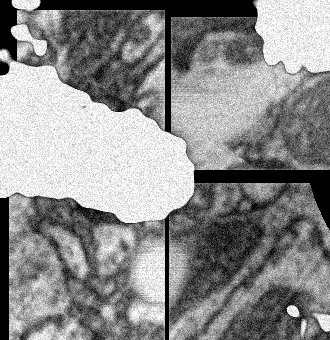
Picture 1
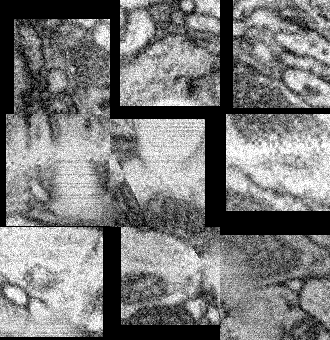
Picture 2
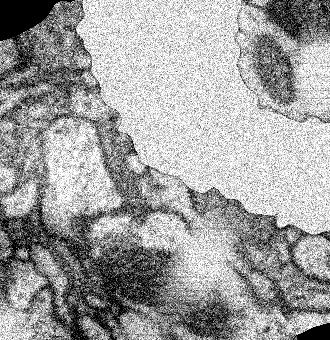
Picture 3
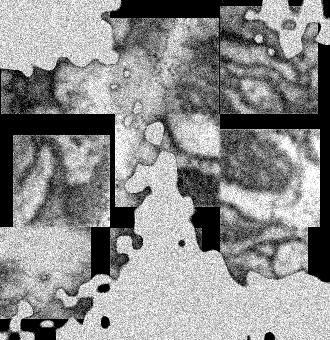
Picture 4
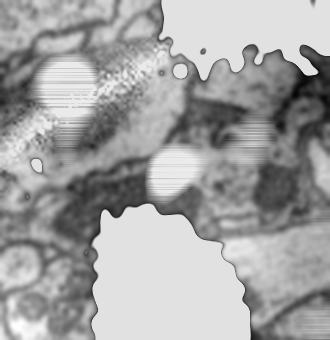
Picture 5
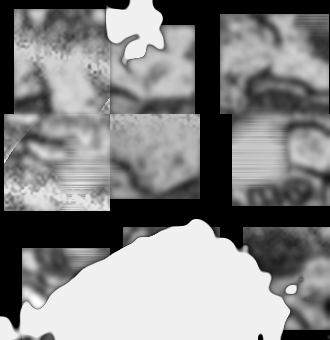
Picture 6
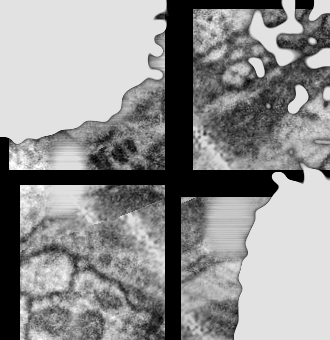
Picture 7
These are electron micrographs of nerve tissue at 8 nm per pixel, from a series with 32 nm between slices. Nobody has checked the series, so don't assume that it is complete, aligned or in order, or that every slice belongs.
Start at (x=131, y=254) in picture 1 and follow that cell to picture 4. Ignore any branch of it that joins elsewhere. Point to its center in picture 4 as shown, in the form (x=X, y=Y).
(x=80, y=154)

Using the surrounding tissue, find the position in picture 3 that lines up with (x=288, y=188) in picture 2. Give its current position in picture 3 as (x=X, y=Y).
(x=246, y=293)

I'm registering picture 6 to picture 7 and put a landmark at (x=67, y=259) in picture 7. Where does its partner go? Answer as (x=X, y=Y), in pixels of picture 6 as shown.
(x=289, y=130)

